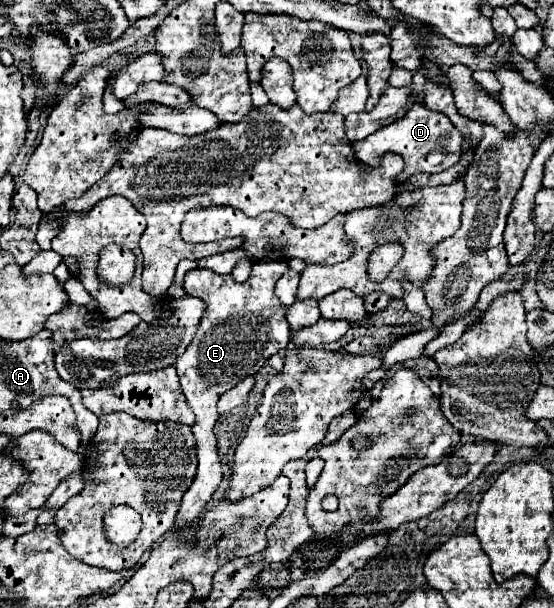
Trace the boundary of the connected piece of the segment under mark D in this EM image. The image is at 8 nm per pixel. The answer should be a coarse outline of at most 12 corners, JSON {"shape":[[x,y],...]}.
{"shape":[[415,103],[403,119],[353,143],[357,159],[401,155],[401,183],[461,157],[447,115]]}

